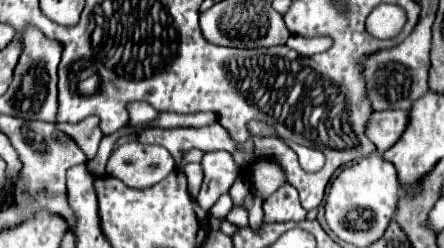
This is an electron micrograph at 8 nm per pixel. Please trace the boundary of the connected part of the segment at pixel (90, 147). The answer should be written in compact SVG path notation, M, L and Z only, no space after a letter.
M96 115L86 117L80 123L58 123L58 129L68 133L84 149L88 160L95 157L100 141L104 137L104 133L100 129L100 119Z

